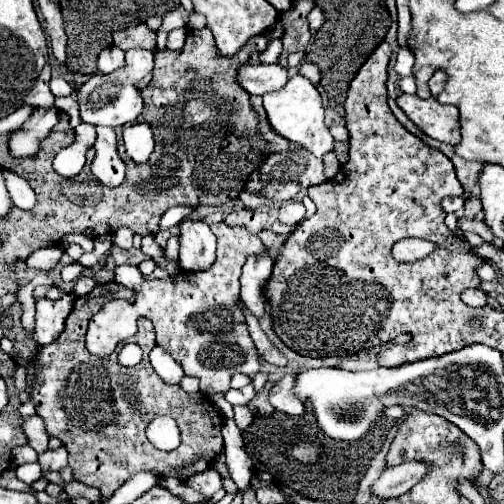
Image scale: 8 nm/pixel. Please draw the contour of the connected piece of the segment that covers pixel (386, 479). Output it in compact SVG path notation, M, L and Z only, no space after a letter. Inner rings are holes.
M406 461L396 467L388 467L378 481L370 487L372 493L380 493L380 497L402 497L408 493L418 481L422 481L430 471L430 465L424 461Z

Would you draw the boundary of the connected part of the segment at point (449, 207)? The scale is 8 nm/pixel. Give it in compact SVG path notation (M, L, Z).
M444 197L444 199L440 201L440 205L442 205L442 209L444 209L446 213L456 213L456 211L462 209L464 199L462 199L462 197Z

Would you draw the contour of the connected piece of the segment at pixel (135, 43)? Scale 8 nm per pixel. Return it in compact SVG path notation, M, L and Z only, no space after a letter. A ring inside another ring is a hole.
M146 23L122 29L120 33L114 33L114 45L128 51L132 47L142 47L142 49L156 49L156 33L146 27Z

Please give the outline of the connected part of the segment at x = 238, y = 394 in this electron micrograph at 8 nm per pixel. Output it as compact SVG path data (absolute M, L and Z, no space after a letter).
M248 385L246 389L232 389L230 388L225 394L226 400L234 405L246 405L246 403L250 403L252 401L252 397L254 397L254 387L252 385Z

